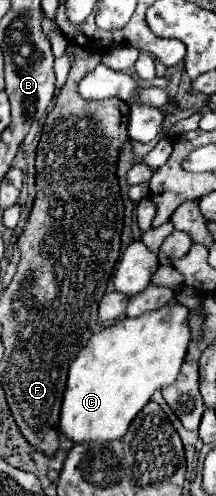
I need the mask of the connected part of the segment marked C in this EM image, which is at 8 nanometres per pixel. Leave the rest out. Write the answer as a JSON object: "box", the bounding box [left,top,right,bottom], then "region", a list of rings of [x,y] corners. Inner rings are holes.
{"box":[60,305,190,445],"region":[[[166,305],[156,313],[144,313],[136,319],[120,319],[114,325],[94,333],[88,345],[78,353],[76,361],[70,365],[60,409],[60,433],[64,433],[74,445],[92,441],[116,441],[124,437],[132,419],[150,401],[152,393],[176,381],[190,341],[190,329],[186,323],[188,313],[190,311],[184,305]]]}

